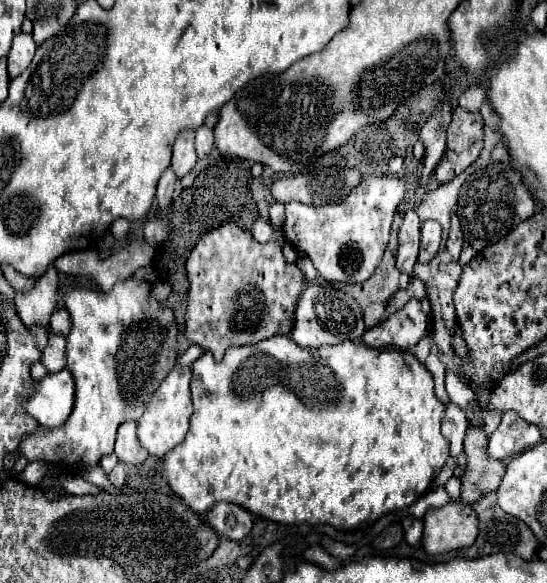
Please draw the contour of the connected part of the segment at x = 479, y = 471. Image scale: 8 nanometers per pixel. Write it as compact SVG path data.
M469 424L463 442L467 464L465 464L465 476L461 478L463 480L461 500L465 504L473 504L485 492L497 490L505 474L505 464L493 460L487 454L487 442L489 440L483 430L483 424Z

